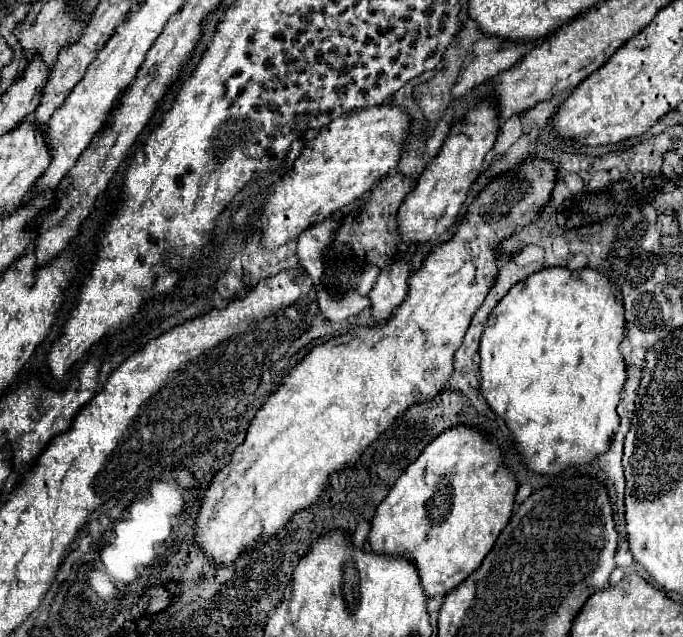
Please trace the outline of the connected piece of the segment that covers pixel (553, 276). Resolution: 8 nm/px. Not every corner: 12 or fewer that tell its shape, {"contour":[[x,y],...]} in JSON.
{"contour":[[542,268],[490,312],[480,390],[524,462],[606,452],[618,286]]}

